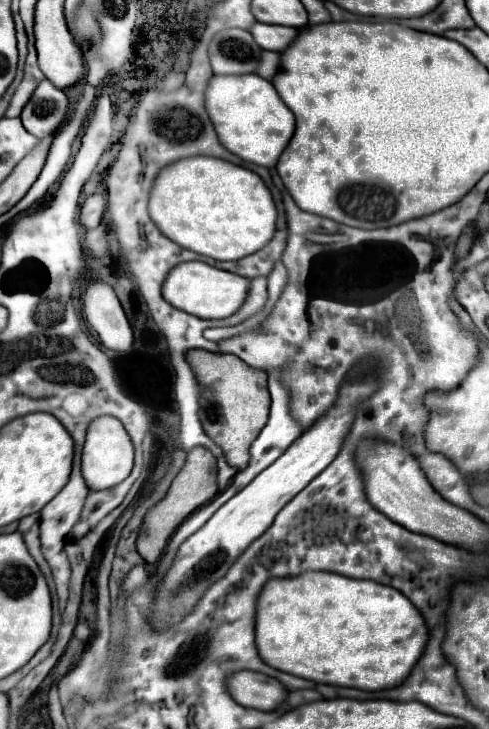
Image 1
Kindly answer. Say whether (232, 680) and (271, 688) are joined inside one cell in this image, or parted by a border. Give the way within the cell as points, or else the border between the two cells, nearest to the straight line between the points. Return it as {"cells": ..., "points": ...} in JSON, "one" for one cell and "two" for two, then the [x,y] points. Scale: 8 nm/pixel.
{"cells":"one","points":[[252,686]]}

